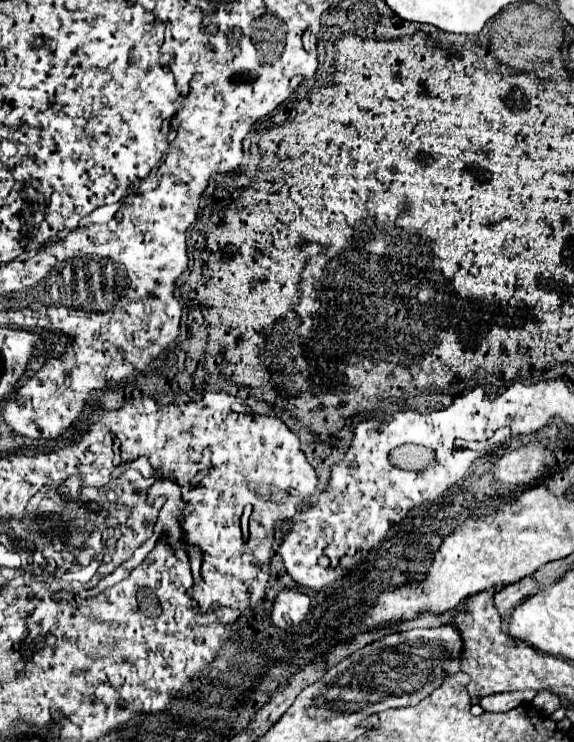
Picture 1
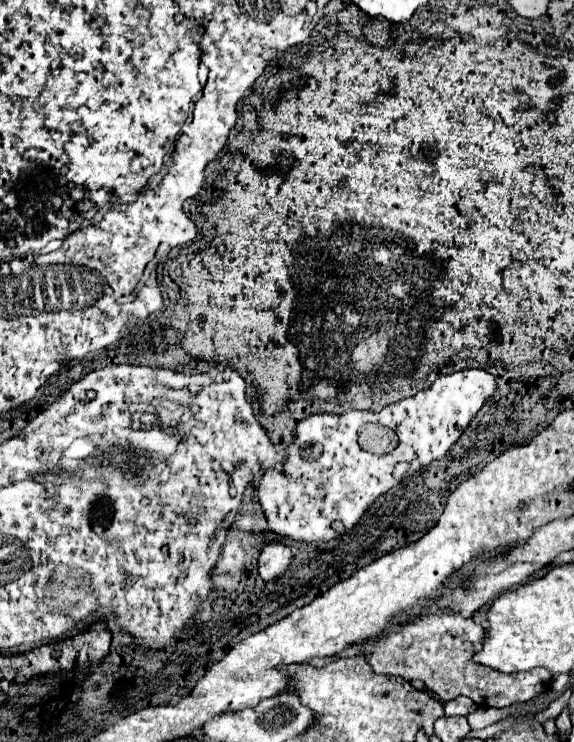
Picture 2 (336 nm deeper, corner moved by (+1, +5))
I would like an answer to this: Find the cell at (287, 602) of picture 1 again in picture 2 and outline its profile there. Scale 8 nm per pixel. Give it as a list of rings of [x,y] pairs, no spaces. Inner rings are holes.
[[[268,542],[268,544],[264,544],[264,548],[262,548],[260,556],[258,556],[260,576],[266,582],[278,578],[280,574],[286,572],[290,560],[292,560],[290,548],[284,542]]]

